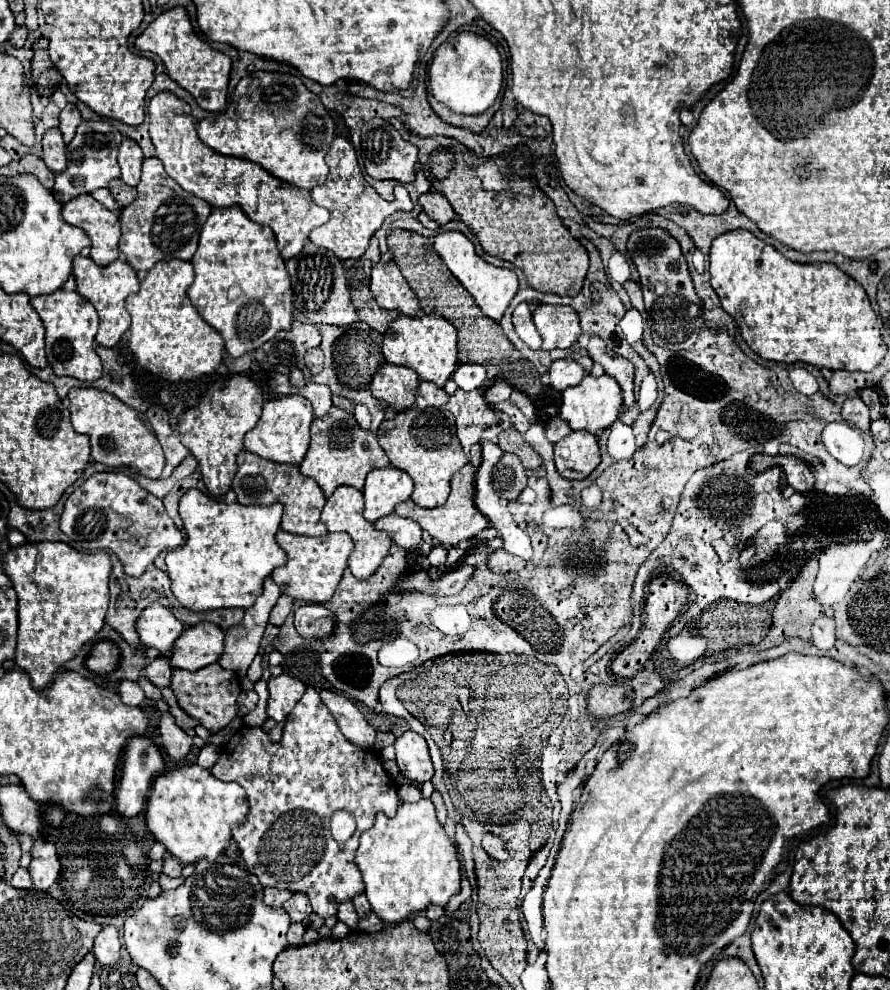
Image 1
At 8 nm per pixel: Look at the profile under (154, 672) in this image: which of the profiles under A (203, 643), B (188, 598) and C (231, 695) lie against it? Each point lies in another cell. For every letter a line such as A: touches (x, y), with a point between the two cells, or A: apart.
A: touches (169, 663)
B: apart
C: touches (171, 677)

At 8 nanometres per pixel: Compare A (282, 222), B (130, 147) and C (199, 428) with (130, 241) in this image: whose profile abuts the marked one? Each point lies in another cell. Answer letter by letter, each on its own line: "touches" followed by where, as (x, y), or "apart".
A: touches (188, 191)
B: touches (140, 176)
C: apart

